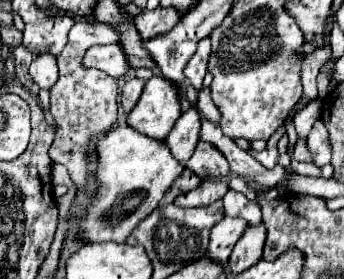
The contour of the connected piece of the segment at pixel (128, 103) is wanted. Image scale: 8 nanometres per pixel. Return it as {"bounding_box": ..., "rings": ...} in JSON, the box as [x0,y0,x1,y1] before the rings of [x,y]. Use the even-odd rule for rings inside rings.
{"bounding_box":[122,77,144,113],"rings":[[[134,77],[134,79],[126,81],[126,85],[122,89],[122,109],[126,113],[130,113],[136,107],[136,103],[138,103],[138,99],[142,95],[142,89],[144,89],[144,81],[142,79]]]}

